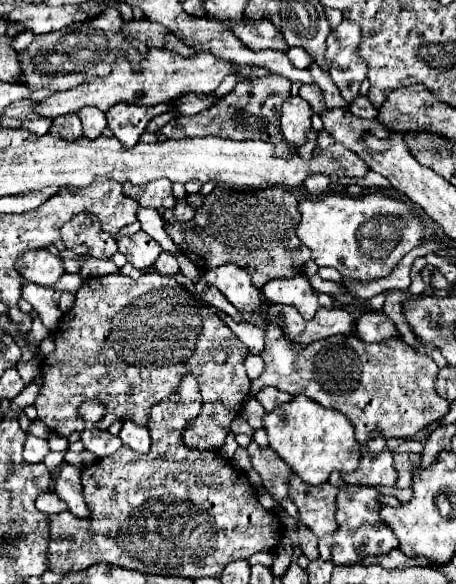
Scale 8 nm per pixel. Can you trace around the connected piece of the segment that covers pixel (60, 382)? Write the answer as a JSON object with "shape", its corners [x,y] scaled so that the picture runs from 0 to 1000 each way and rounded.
{"shape":[[[342,464],[311,467],[307,478],[289,478],[268,467],[189,478],[167,502],[162,526],[136,543],[145,557],[118,570],[118,604],[110,604],[92,625],[92,642],[101,635],[101,652],[75,690],[83,700],[83,717],[92,717],[110,738],[149,748],[162,738],[184,738],[189,721],[171,711],[175,693],[193,683],[215,683],[232,697],[232,711],[215,721],[215,735],[237,735],[250,717],[289,717],[303,728],[320,728],[329,697],[355,683],[368,683],[368,676],[382,676],[404,642],[425,642],[439,659],[443,700],[399,743],[399,753],[412,769],[461,772],[487,765],[496,745],[504,741],[504,724],[526,707],[526,697],[548,673],[548,649],[539,646],[531,625],[539,598],[474,536],[443,539],[443,533],[469,529],[439,519],[377,474]]]}

